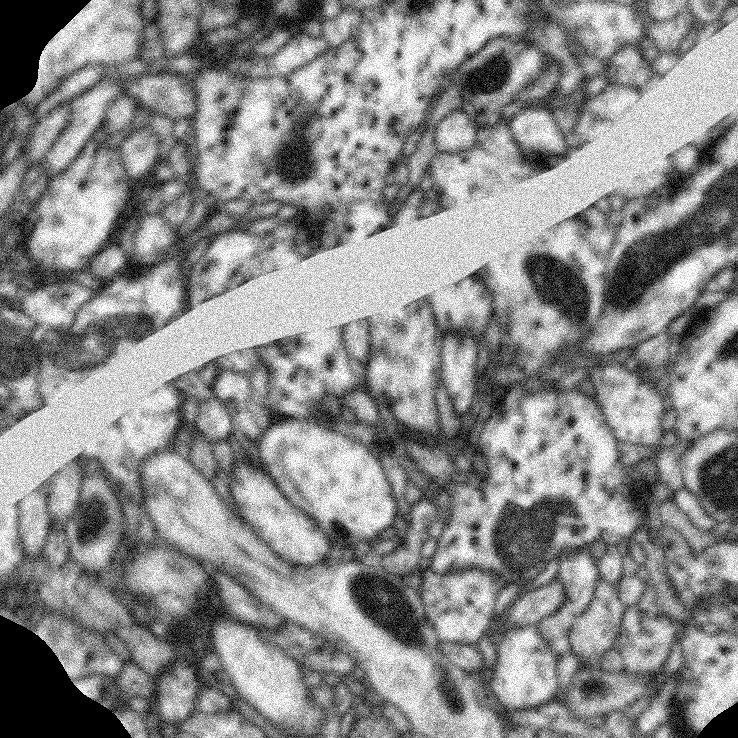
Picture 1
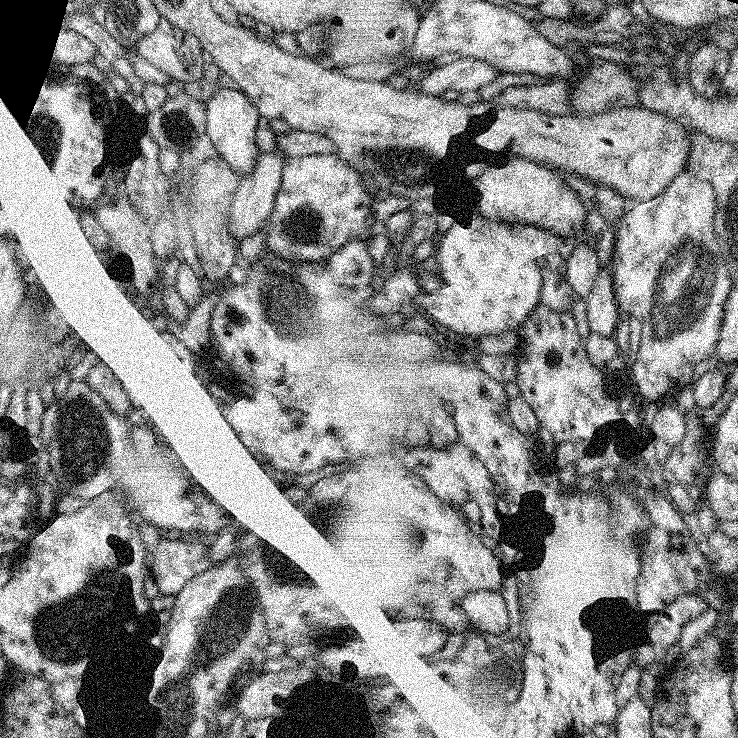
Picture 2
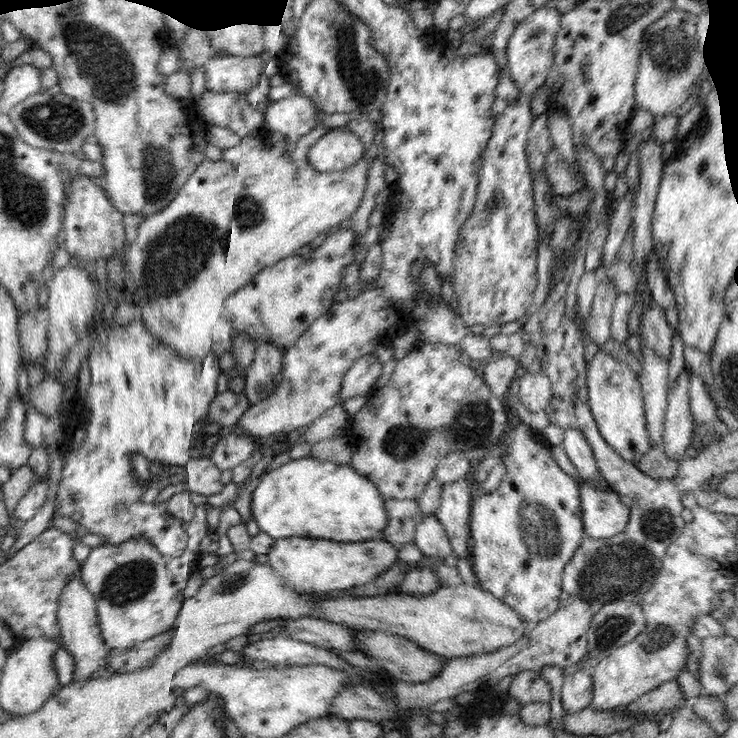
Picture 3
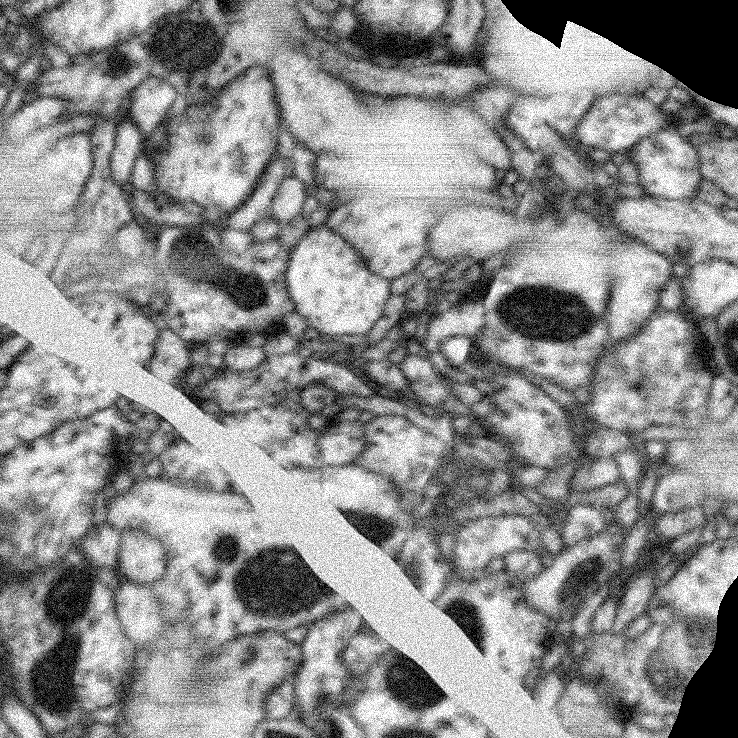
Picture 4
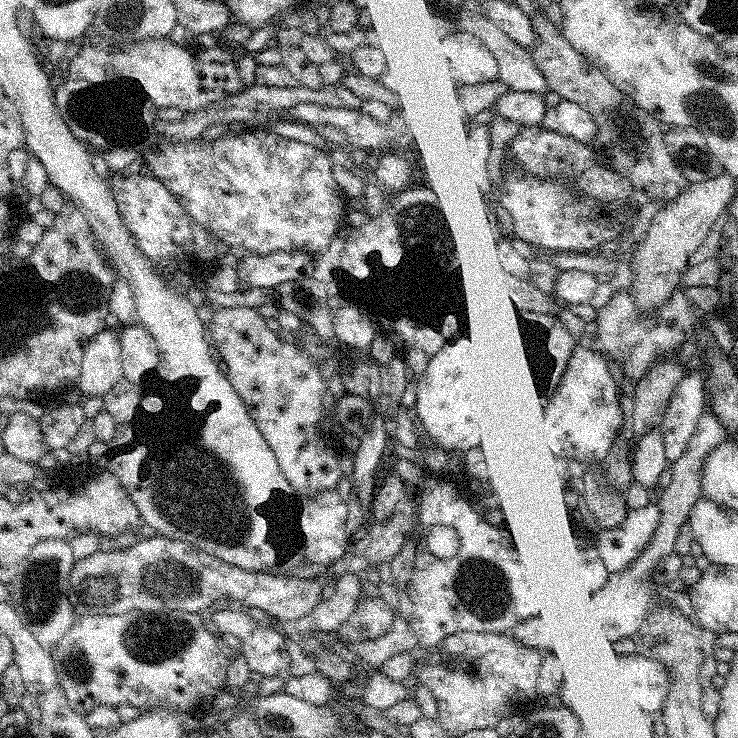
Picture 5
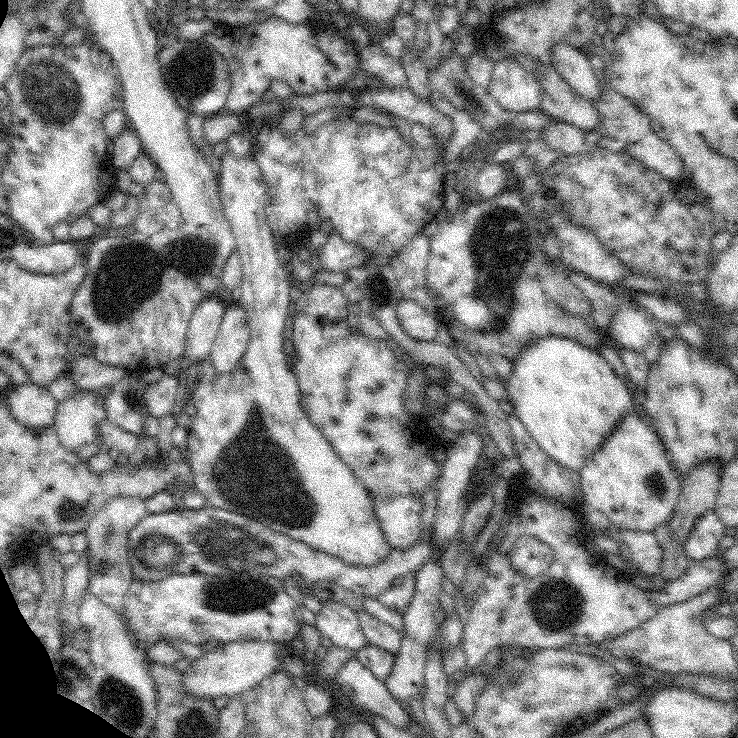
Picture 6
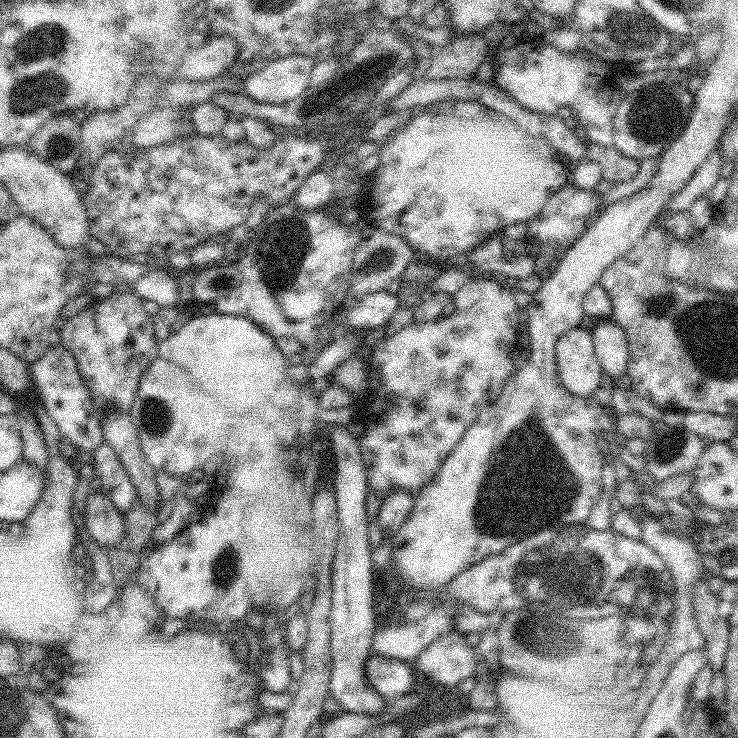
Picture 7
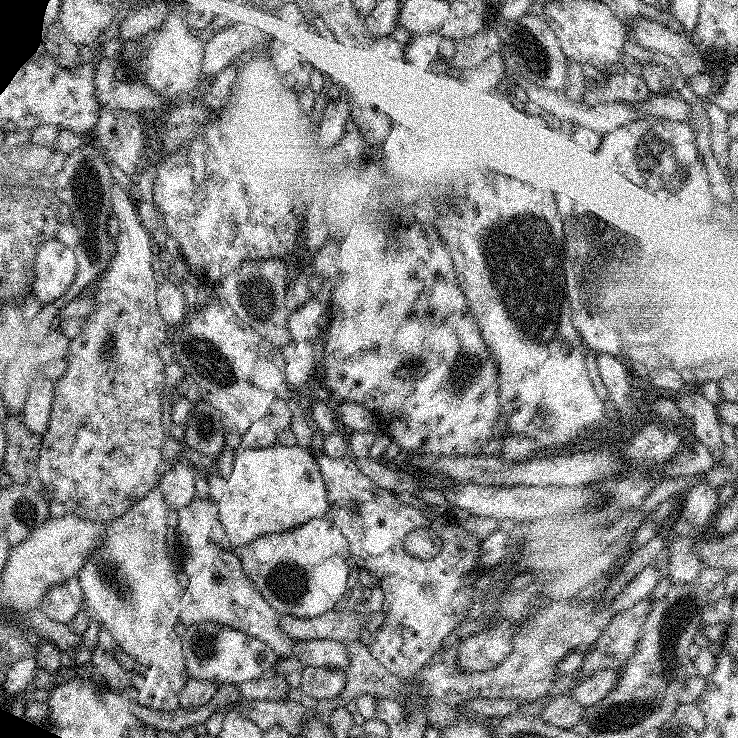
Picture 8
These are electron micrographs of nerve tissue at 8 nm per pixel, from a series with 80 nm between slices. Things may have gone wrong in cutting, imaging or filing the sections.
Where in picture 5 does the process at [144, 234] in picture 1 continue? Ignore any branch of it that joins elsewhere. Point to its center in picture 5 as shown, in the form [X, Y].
[394, 171]

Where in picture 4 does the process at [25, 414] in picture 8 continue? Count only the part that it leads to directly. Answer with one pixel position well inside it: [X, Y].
[151, 101]

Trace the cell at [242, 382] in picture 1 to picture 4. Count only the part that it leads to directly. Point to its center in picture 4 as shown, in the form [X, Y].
[260, 203]

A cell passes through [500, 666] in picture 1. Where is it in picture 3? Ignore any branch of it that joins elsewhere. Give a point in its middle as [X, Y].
[28, 678]

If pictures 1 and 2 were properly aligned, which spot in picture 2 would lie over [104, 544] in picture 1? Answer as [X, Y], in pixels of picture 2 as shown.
[694, 71]

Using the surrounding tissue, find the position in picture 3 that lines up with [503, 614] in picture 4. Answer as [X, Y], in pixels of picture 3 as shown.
[6, 266]

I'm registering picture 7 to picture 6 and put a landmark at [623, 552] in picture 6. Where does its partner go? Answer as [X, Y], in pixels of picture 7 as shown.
[186, 497]

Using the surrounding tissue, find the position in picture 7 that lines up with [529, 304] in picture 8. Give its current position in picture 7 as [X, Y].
[498, 497]

